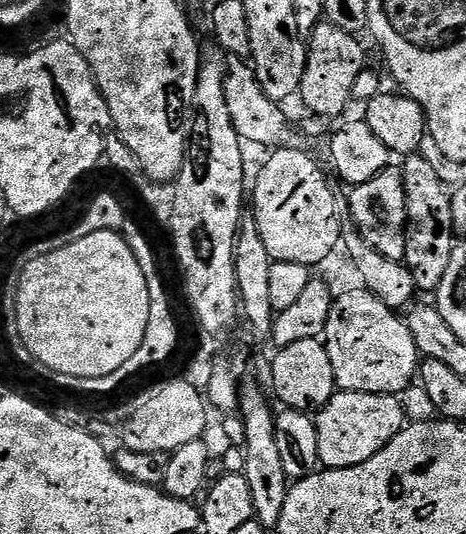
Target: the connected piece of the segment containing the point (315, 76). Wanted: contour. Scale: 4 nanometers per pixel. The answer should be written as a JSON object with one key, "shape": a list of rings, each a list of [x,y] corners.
{"shape":[[[329,21],[319,22],[308,39],[306,72],[302,82],[300,99],[306,102],[305,110],[311,115],[337,120],[354,99],[356,77],[367,70],[366,51],[357,34],[340,29]]]}

